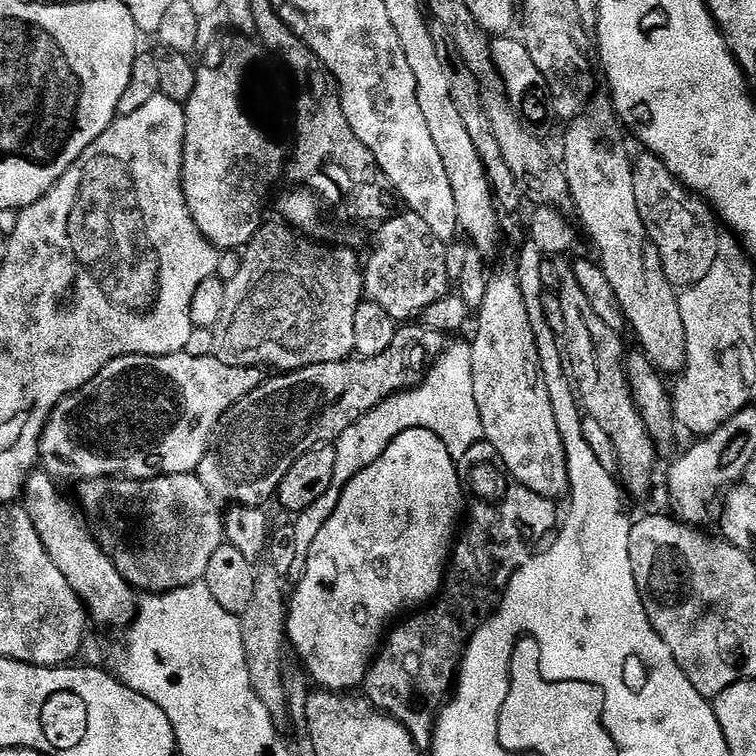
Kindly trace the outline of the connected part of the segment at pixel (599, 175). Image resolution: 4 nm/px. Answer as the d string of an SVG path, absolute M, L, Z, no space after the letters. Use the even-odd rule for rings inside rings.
M593 95L592 103L587 112L584 112L577 120L571 121L567 125L568 128L564 132L564 160L562 156L562 167L566 174L566 182L570 186L570 194L572 195L571 207L576 208L576 212L580 215L580 224L588 231L588 236L592 239L592 244L596 247L595 255L598 257L598 263L601 270L606 274L606 279L610 281L610 286L614 289L614 294L618 294L618 302L622 306L622 310L628 319L628 326L631 335L636 335L636 340L641 344L643 355L648 357L648 361L653 368L661 374L667 372L679 373L686 362L686 330L682 326L682 312L680 310L680 297L677 289L673 288L670 278L666 278L666 270L662 270L662 258L658 258L658 250L652 245L652 239L646 234L646 226L642 222L642 214L638 214L638 206L634 202L634 178L632 177L632 166L634 163L633 157L628 157L628 148L620 141L620 132L622 133L622 125L613 111L611 99L607 95Z

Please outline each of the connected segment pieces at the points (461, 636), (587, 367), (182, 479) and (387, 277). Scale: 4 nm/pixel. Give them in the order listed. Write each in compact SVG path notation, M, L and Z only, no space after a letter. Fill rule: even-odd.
M481 442L470 446L470 450L462 454L458 467L462 492L466 497L466 523L455 541L454 551L444 574L444 582L440 585L438 595L423 611L401 619L387 633L362 685L363 695L368 703L379 712L397 720L410 734L410 738L414 738L416 747L421 750L432 747L432 734L436 731L437 715L453 691L460 663L464 660L464 651L472 641L473 634L480 629L481 623L496 611L504 591L508 589L508 583L512 581L512 575L527 560L532 559L541 537L558 528L558 512L556 516L555 508L557 505L551 499L532 492L521 482L516 481L506 468L502 455L498 454L498 450L491 444Z
M571 274L565 275L558 293L565 322L562 348L583 411L588 418L597 421L614 442L623 487L629 493L632 491L636 496L644 496L652 488L658 444L652 439L642 414L636 409L632 388L628 384L626 351L620 341L623 340L621 333L610 330L610 326L594 314L586 294L582 294L582 286L578 286Z
M187 472L186 474L170 474L169 476L159 476L158 478L150 478L149 480L125 480L123 478L109 478L106 480L85 480L79 485L80 500L84 503L84 508L92 516L105 516L108 520L116 520L113 524L104 524L100 528L99 539L102 541L103 547L106 549L113 562L116 563L116 569L122 574L122 578L126 578L126 582L131 584L133 589L139 590L144 594L159 594L161 592L173 592L182 586L190 586L191 584L201 583L206 574L206 566L210 566L210 558L214 558L214 554L221 548L224 543L224 512L221 505L213 500L210 490L206 490L206 486L202 486L199 475ZM120 520L144 520L137 528L128 529Z
M407 210L397 211L396 215L388 217L379 225L376 237L372 240L372 253L368 260L363 261L364 294L371 303L382 306L390 318L398 322L412 322L423 313L426 306L438 302L438 298L449 295L450 281L446 274L446 254L448 253L445 241L439 240L426 226L418 214Z

